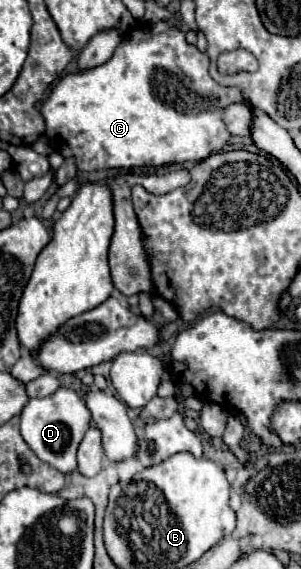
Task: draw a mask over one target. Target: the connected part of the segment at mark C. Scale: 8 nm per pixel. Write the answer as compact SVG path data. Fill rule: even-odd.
M140 26L126 32L126 38L128 40L120 42L108 62L96 68L66 74L52 88L48 100L40 108L52 148L64 158L74 156L78 170L200 162L210 154L220 152L230 138L222 122L222 108L232 102L244 102L242 92L238 88L224 88L210 78L206 54L200 54L196 46L190 46L180 28L154 34L148 26Z

